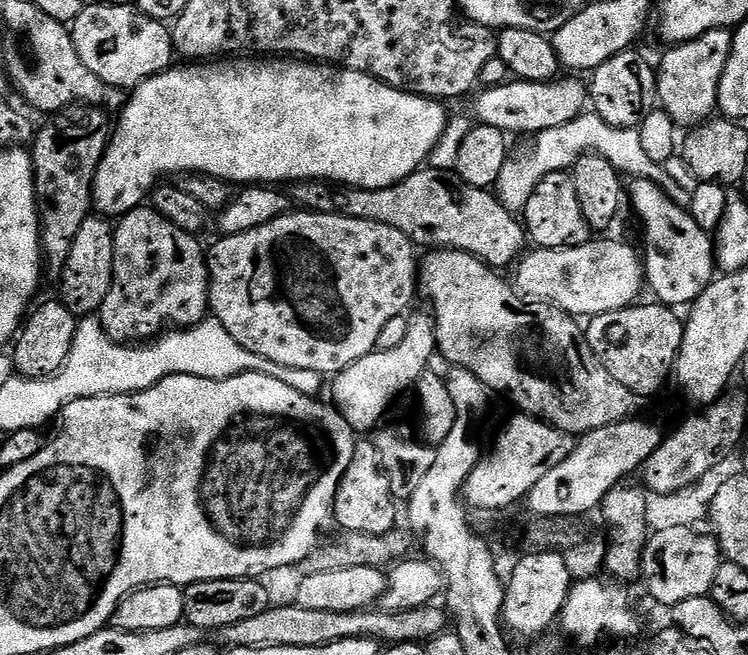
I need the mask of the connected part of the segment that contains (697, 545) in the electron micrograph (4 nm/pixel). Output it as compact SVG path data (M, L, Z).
M675 527L672 530L652 532L644 548L642 565L643 583L648 583L648 592L660 604L671 606L686 602L686 598L709 595L714 586L714 574L722 562L720 541L715 535L703 536L695 527Z

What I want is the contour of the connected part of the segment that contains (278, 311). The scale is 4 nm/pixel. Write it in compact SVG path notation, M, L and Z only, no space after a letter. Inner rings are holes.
M289 210L274 222L266 222L266 226L217 241L206 252L211 315L246 350L270 358L278 366L314 370L326 378L345 372L366 354L377 351L378 334L382 334L386 322L405 315L408 303L418 296L417 245L402 230L382 222Z

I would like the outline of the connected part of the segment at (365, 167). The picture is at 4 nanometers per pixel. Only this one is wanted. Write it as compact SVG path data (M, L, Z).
M240 58L235 62L192 62L184 67L188 68L173 66L166 72L151 76L149 80L143 80L127 97L119 113L120 124L118 120L108 142L108 149L96 171L96 181L92 183L92 207L99 215L119 218L134 211L149 199L153 189L165 179L163 176L176 178L181 174L204 173L227 180L233 186L284 186L284 183L287 185L298 180L323 180L350 188L389 188L414 174L417 168L425 167L450 119L450 112L444 109L447 107L441 101L429 100L427 96L415 96L412 92L399 92L397 88L383 84L381 80L367 76L364 72L351 72L348 68L309 62L303 58Z

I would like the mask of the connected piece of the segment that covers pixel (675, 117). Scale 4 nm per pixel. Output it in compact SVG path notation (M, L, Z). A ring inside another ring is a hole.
M715 28L690 42L669 47L668 53L658 63L656 98L659 107L675 122L677 129L697 128L717 111L718 86L730 58L732 37L729 29Z

